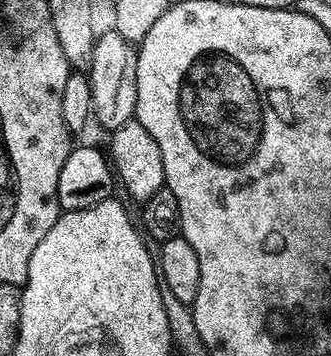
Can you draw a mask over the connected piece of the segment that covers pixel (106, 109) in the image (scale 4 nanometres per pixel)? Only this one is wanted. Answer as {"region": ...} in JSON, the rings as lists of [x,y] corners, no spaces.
{"region":[[[112,28],[99,33],[94,39],[88,77],[92,88],[92,118],[95,123],[106,129],[106,132],[118,130],[124,123],[134,118],[136,108],[136,64],[138,51],[135,43],[124,40]]]}

